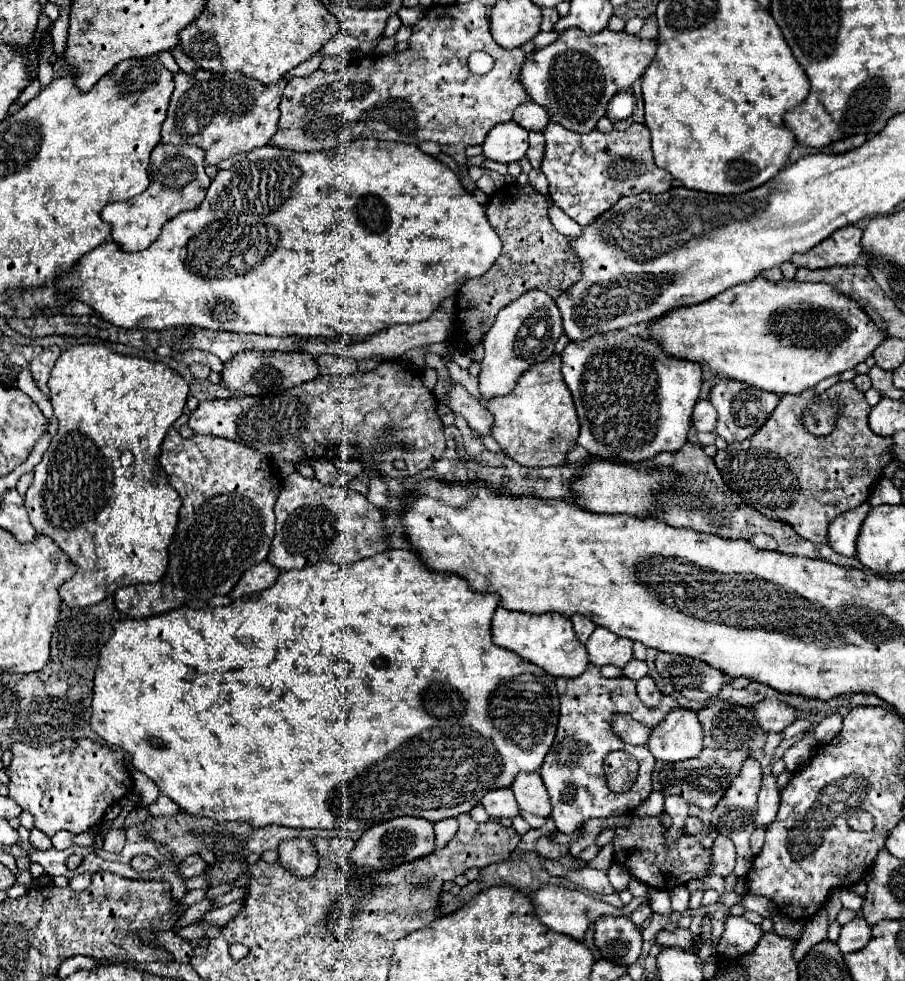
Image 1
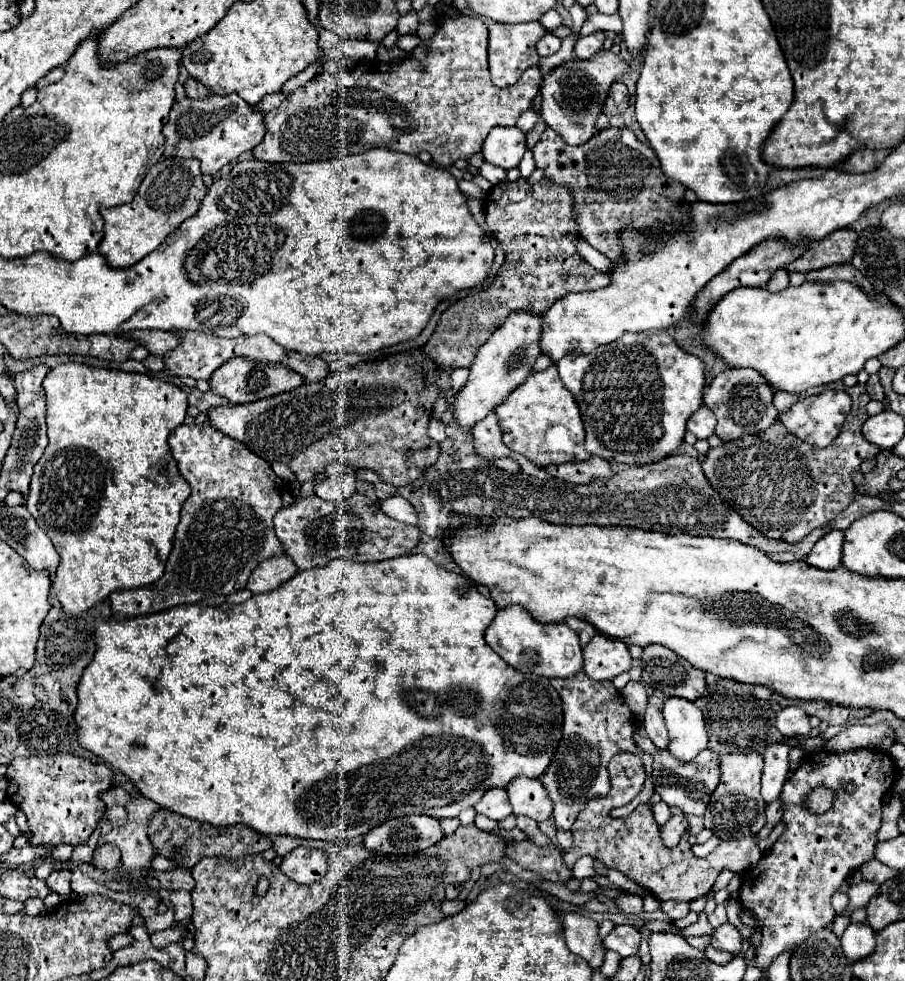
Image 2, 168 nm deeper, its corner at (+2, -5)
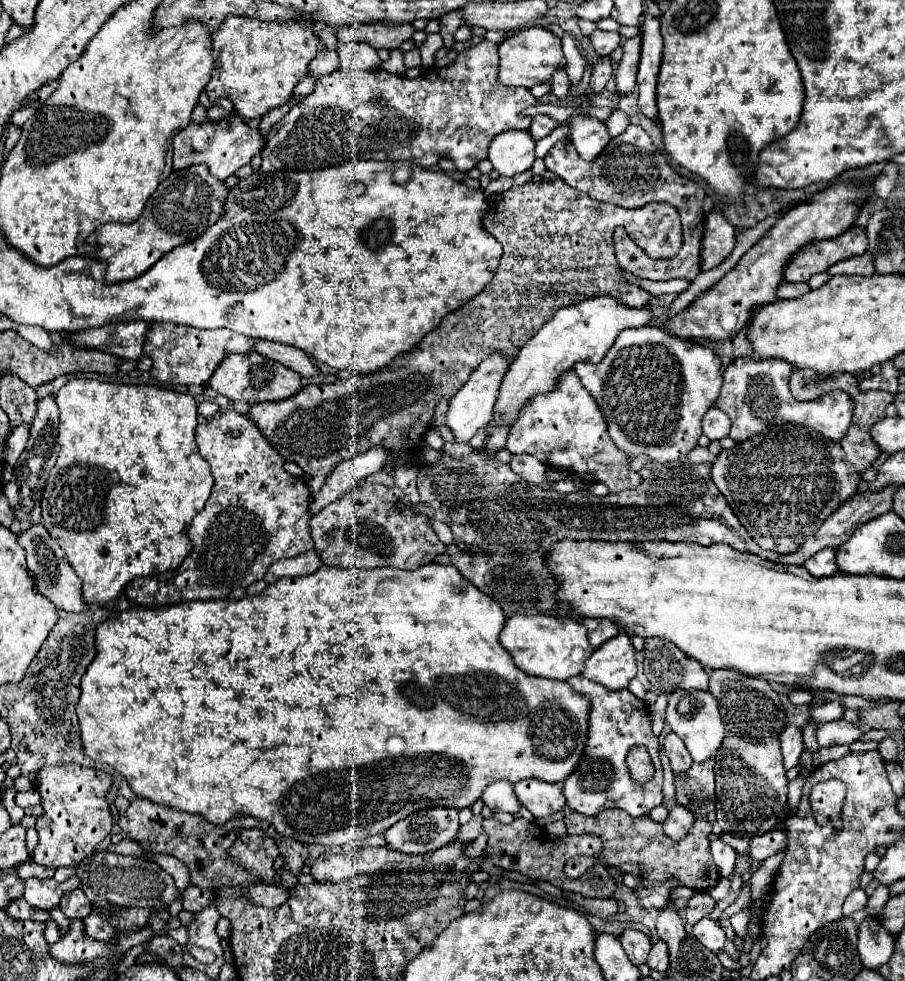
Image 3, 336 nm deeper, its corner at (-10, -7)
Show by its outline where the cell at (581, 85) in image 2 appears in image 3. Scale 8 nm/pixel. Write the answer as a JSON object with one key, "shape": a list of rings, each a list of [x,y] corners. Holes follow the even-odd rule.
{"shape":[[[575,115],[569,121],[569,125],[571,125],[571,143],[575,145],[577,153],[585,161],[597,159],[597,155],[601,155],[601,151],[611,141],[611,135],[609,135],[605,123],[593,119],[593,117]]]}

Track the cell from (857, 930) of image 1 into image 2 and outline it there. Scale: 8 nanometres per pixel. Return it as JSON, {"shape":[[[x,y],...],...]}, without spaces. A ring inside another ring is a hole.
{"shape":[[[851,923],[841,937],[841,947],[849,961],[859,961],[873,953],[875,931],[867,923]]]}

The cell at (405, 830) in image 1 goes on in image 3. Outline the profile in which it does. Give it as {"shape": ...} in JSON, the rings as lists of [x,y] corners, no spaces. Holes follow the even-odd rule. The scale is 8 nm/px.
{"shape":[[[427,807],[385,831],[385,841],[401,853],[429,853],[451,843],[459,831],[455,807]]]}

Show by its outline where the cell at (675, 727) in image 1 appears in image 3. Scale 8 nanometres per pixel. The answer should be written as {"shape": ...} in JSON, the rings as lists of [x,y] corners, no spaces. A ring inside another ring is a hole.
{"shape":[[[689,689],[673,691],[669,695],[667,723],[669,723],[671,731],[681,737],[681,741],[689,749],[693,761],[697,761],[697,763],[707,761],[721,747],[721,741],[727,735],[725,723],[723,723],[721,713],[719,713],[717,699],[709,691],[689,691]]]}

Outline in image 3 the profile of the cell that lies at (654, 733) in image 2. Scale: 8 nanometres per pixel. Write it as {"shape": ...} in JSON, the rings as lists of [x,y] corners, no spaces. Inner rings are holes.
{"shape":[[[669,733],[665,737],[665,753],[669,757],[669,765],[673,769],[673,775],[685,773],[693,765],[693,759],[691,759],[685,743],[675,733]]]}

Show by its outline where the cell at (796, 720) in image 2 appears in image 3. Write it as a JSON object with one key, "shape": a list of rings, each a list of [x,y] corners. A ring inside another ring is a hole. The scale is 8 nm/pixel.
{"shape":[[[833,721],[833,723],[825,723],[817,727],[817,741],[821,747],[831,747],[831,745],[851,745],[855,741],[859,741],[863,737],[863,729],[855,723],[847,723],[847,721]]]}

